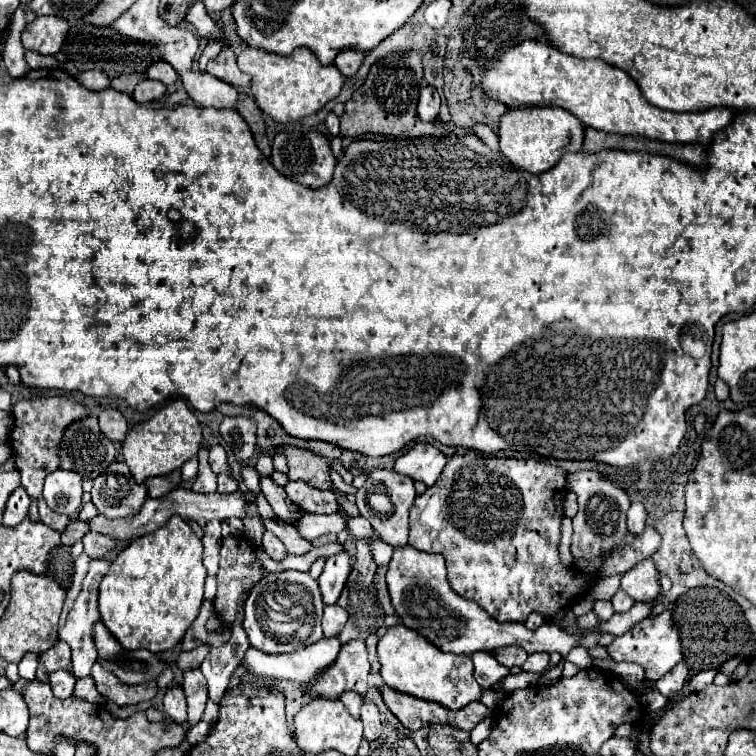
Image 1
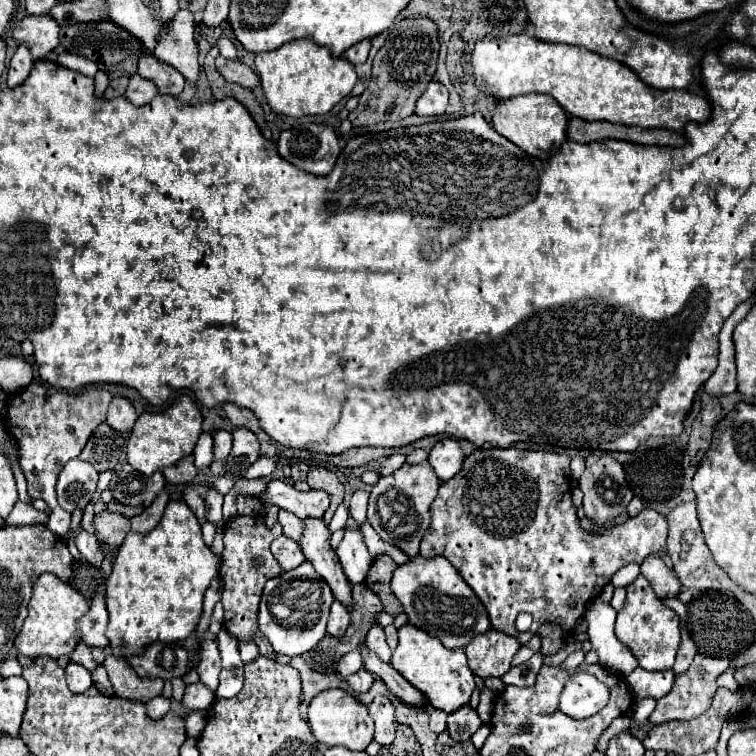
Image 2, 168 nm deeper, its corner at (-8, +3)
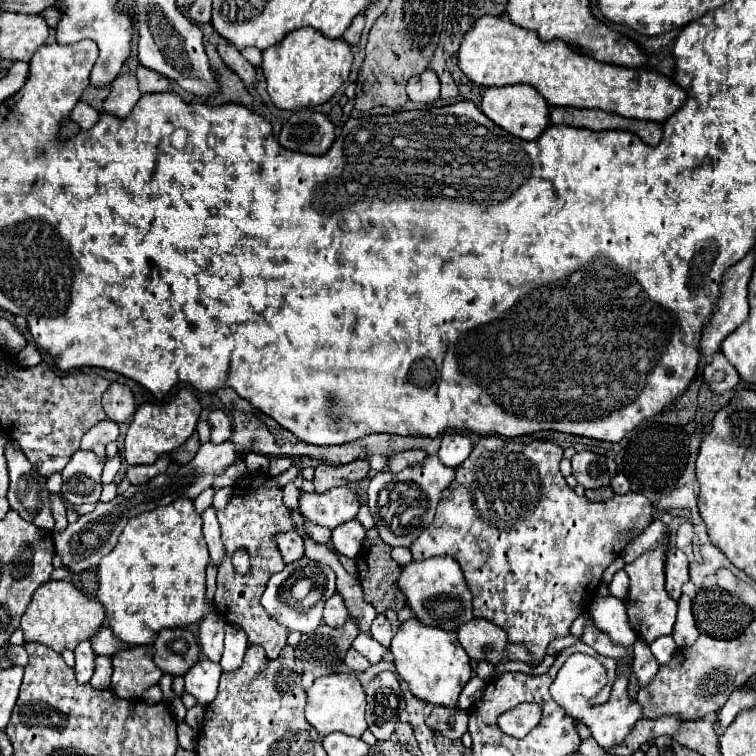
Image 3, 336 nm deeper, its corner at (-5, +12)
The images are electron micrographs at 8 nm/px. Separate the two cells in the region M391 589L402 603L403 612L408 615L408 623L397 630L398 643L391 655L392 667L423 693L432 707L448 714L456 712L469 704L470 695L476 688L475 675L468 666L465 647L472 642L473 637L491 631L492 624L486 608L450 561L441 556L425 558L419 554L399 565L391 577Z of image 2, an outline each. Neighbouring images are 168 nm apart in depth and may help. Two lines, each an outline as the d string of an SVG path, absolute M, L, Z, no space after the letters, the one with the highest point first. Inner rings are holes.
M419 554L399 565L391 577L391 589L402 603L408 622L440 639L448 649L465 648L473 637L492 629L482 601L444 557L425 558Z
M409 622L397 630L397 635L396 650L391 655L392 667L423 693L428 704L448 714L469 704L476 683L475 675L468 666L465 648L448 649L440 639L417 629Z

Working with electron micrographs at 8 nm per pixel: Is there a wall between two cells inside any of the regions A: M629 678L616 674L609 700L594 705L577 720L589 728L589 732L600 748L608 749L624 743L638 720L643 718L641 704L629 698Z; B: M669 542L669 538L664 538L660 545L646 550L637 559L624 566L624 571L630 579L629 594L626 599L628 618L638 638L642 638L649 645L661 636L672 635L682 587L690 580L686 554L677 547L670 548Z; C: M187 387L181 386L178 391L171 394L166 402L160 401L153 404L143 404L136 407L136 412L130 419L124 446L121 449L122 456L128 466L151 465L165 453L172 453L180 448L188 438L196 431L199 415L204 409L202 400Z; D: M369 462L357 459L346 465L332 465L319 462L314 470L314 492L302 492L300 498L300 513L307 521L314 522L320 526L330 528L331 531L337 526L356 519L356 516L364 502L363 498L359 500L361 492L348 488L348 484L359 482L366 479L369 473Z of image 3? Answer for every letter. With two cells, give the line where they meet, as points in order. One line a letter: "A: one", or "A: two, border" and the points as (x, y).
A: one
B: two, border (670, 548), (665, 553), (664, 587), (677, 601)
C: one
D: two, border (346, 486), (335, 486), (324, 492), (315, 491)

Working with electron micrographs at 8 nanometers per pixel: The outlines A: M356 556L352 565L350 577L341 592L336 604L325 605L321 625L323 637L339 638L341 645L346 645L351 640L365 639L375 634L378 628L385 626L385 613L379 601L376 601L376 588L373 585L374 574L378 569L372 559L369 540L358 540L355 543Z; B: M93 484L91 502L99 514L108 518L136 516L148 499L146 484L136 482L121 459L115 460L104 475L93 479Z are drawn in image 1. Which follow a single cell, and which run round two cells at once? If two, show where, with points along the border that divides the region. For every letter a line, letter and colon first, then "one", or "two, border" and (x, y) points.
A: two, border (336, 603), (347, 613), (347, 619), (337, 637)
B: one

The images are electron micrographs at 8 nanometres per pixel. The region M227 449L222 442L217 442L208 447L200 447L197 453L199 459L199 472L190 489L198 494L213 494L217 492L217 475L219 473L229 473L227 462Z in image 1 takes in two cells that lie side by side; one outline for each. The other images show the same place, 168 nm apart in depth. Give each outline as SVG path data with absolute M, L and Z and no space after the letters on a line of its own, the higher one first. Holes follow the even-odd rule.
M217 442L208 447L209 467L216 475L219 475L219 473L229 473L230 471L226 452L227 449L222 445L222 442Z
M208 446L200 447L197 456L199 459L199 472L190 484L190 489L192 492L201 495L213 494L217 492L217 475L209 467Z

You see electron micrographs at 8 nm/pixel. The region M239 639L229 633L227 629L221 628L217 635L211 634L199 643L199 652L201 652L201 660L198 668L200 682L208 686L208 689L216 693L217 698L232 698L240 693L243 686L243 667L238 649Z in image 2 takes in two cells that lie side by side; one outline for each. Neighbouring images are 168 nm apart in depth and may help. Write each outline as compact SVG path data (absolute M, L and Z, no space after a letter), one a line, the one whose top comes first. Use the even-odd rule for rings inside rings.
M221 628L216 635L218 650L221 657L221 673L219 676L219 687L215 691L217 698L232 698L240 693L243 686L243 667L238 649L239 639L229 633L227 629Z
M208 635L204 641L200 642L198 651L201 652L201 660L197 666L199 681L215 692L219 687L221 673L221 657L216 635Z

